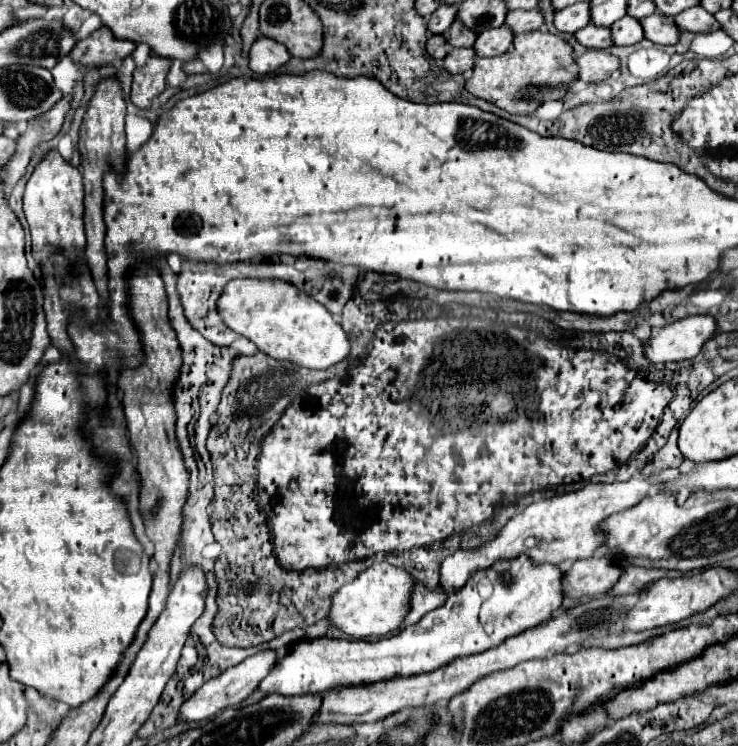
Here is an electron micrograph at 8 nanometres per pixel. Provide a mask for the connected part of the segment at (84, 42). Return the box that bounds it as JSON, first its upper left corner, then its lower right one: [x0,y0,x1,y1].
[71,27,137,67]

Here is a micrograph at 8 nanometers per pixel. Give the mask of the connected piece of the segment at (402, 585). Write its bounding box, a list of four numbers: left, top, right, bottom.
[329,563,417,639]

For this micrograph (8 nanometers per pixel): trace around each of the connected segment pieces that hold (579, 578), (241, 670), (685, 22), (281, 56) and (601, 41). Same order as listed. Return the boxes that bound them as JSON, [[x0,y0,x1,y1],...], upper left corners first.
[[565,555,623,597],[179,647,285,723],[675,5,721,33],[249,37,291,75],[575,25,613,49]]

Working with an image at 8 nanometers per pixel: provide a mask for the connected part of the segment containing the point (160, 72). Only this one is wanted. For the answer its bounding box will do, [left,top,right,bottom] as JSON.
[131,55,171,109]

